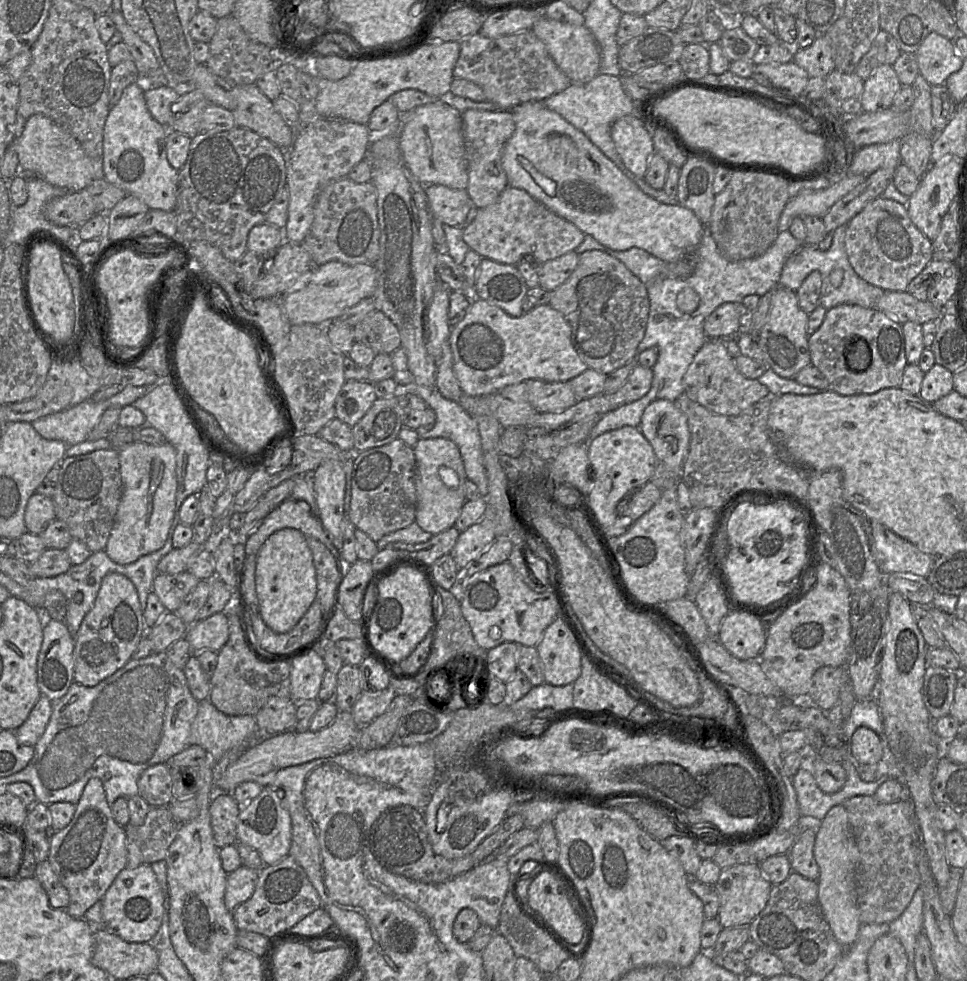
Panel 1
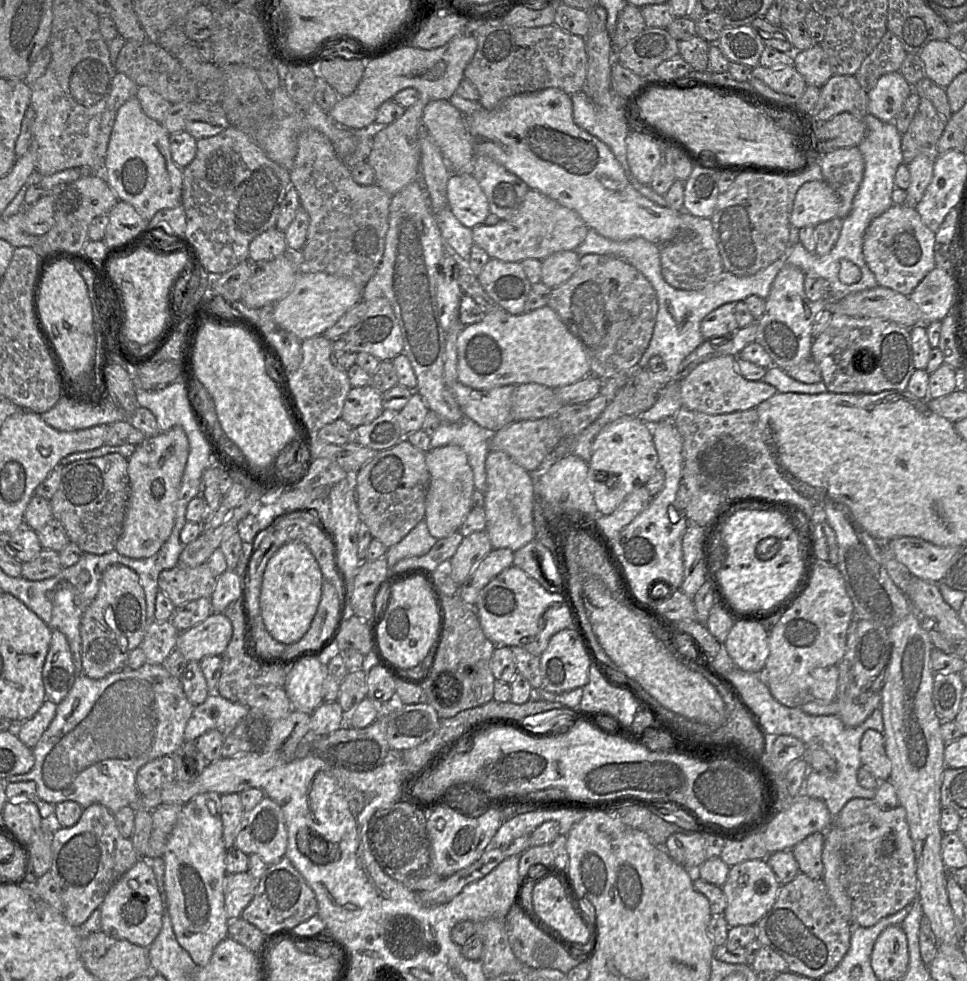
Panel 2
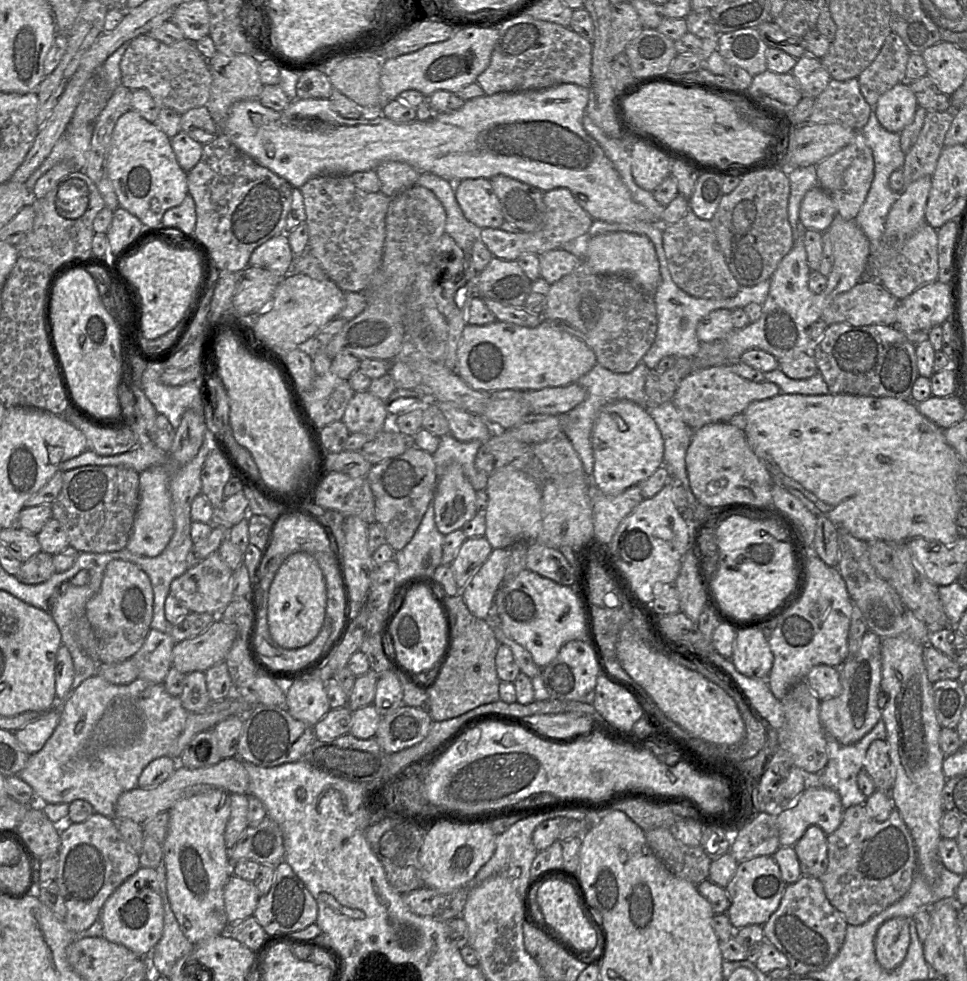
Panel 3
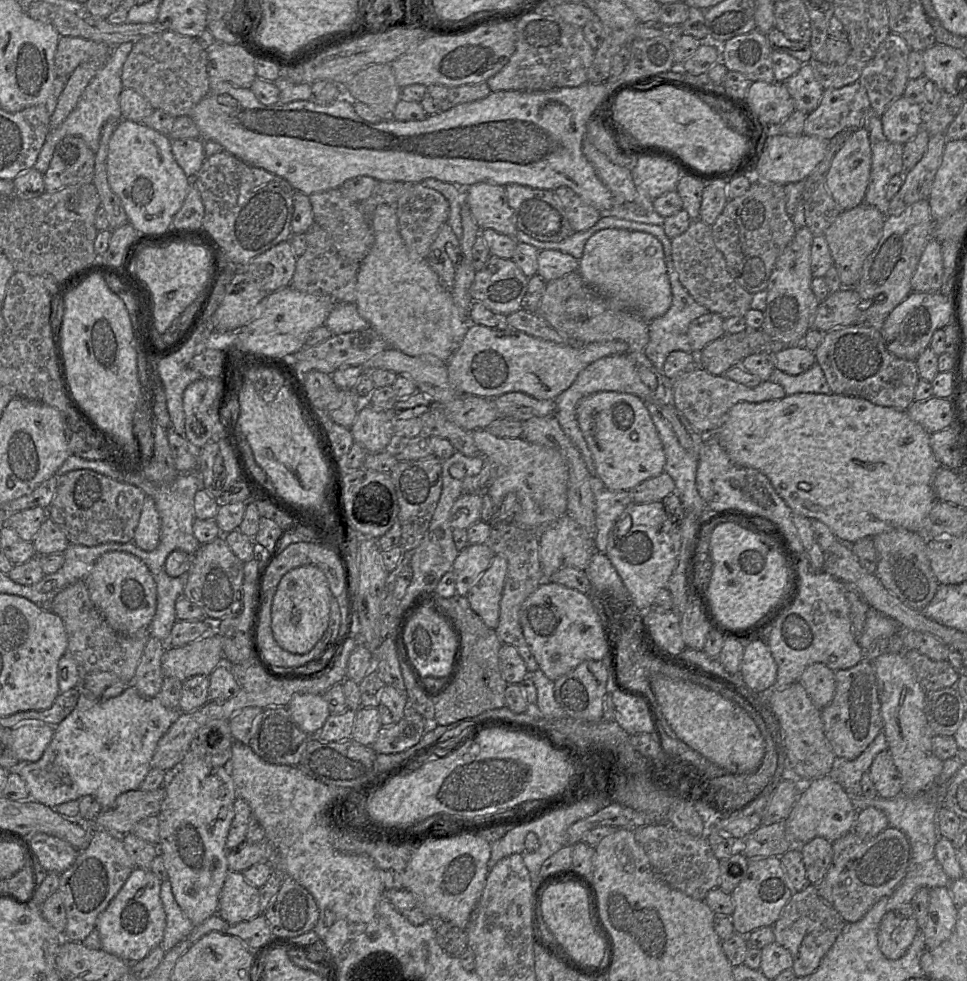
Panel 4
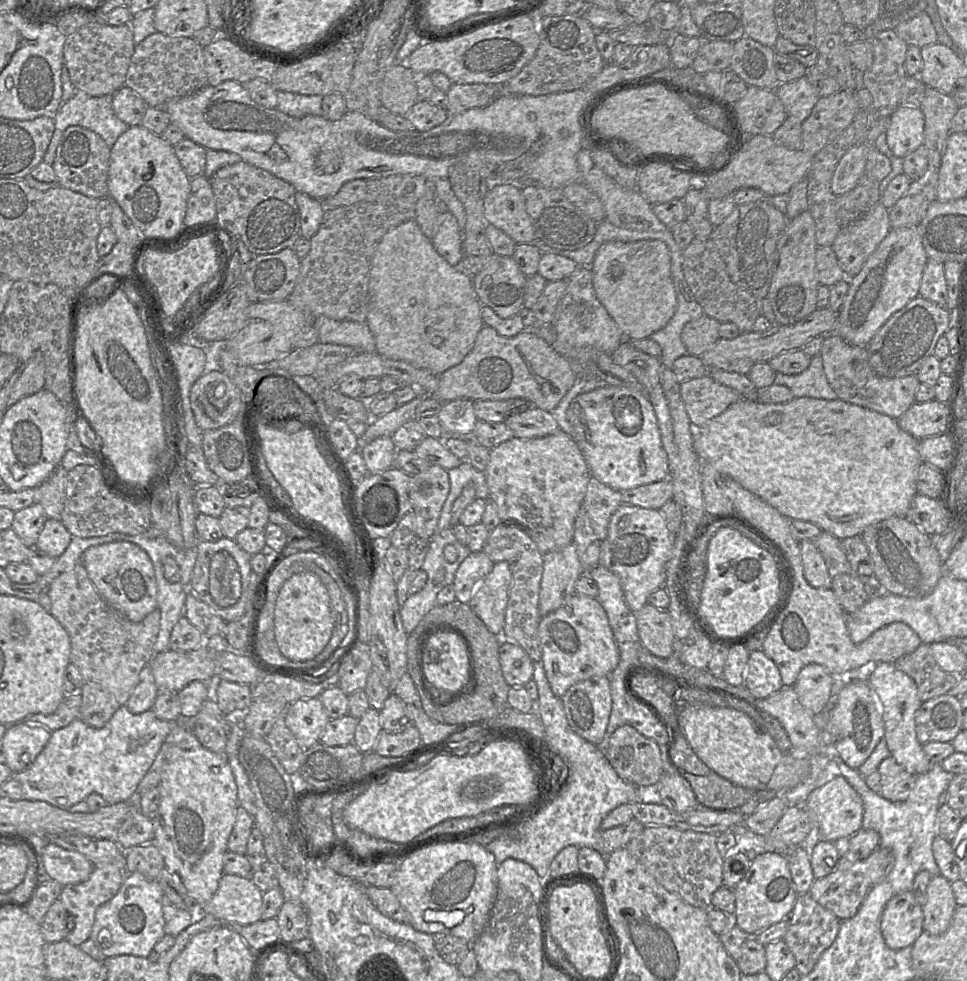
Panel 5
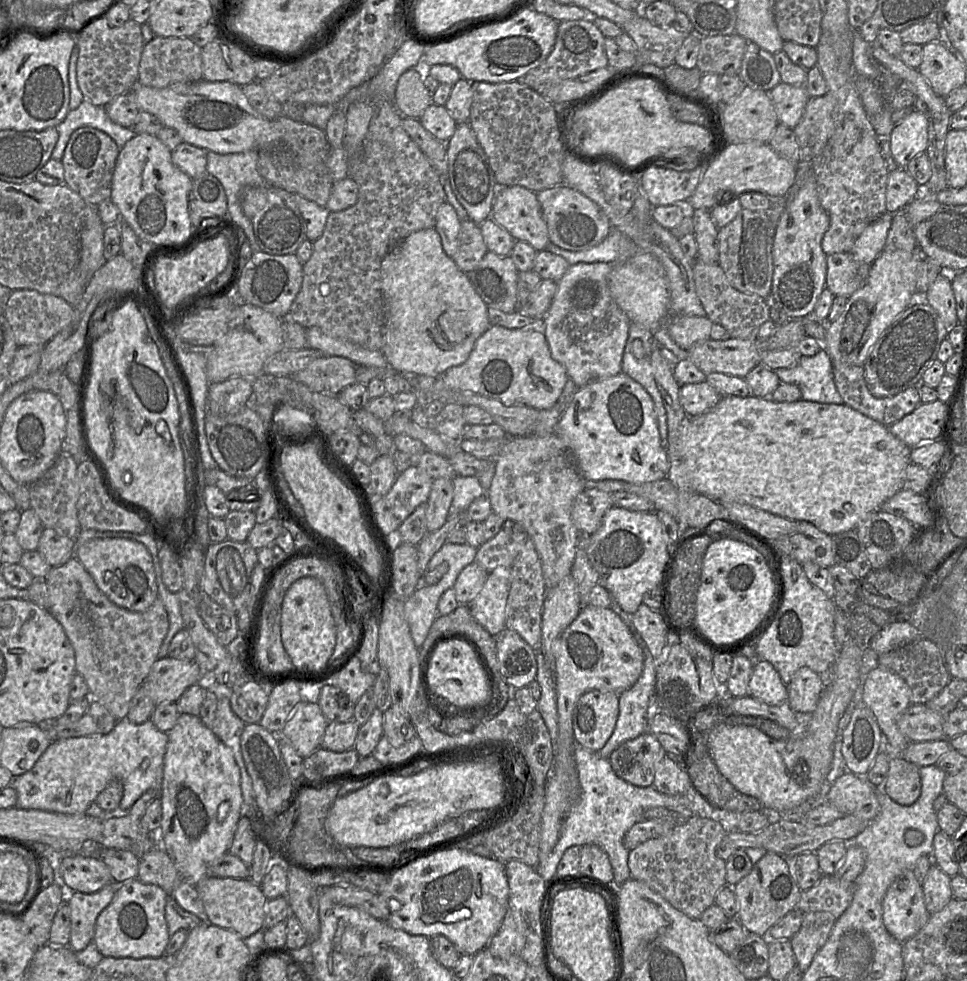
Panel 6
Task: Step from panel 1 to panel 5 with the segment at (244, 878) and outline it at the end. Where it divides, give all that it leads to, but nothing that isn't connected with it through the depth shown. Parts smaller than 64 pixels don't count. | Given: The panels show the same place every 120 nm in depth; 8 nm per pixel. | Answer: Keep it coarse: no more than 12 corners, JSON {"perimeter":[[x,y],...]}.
{"perimeter":[[224,873],[201,907],[221,921],[261,919],[262,894],[250,877]]}

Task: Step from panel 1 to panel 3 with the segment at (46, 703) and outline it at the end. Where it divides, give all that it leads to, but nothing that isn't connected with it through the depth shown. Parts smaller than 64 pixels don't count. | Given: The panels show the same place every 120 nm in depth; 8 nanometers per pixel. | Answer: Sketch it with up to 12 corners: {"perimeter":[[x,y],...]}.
{"perimeter":[[59,707],[15,732],[29,754],[39,752],[60,720]]}

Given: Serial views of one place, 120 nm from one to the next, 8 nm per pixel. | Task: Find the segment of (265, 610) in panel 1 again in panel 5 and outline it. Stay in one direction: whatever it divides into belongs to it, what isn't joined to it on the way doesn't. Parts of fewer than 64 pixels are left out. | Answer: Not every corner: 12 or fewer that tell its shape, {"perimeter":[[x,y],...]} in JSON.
{"perimeter":[[310,572],[281,587],[281,653],[312,661],[329,643],[330,598]]}

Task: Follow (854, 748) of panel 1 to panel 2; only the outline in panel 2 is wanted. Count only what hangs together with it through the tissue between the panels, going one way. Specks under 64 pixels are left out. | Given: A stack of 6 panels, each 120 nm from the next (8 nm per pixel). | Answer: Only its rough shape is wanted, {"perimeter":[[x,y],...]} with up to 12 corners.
{"perimeter":[[882,733],[860,742],[860,760],[877,780],[889,780],[891,763]]}

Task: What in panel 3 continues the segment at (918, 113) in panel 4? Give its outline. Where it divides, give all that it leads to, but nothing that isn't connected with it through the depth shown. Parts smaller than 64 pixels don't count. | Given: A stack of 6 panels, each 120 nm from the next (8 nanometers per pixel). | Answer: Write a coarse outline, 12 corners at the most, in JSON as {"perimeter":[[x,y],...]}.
{"perimeter":[[904,81],[879,97],[874,112],[882,127],[900,133],[918,103]]}

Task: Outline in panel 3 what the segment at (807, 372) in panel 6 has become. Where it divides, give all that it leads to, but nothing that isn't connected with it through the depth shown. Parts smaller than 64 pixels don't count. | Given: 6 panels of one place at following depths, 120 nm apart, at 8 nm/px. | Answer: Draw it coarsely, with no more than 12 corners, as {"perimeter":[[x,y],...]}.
{"perimeter":[[778,367],[764,373],[784,394],[830,393],[819,371],[791,379]]}

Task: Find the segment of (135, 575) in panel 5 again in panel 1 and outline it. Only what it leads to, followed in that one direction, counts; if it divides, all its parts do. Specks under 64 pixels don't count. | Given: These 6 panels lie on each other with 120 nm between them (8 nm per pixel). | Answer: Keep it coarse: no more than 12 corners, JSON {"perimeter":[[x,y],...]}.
{"perimeter":[[123,574],[104,576],[74,638],[74,682],[99,684],[147,627]]}

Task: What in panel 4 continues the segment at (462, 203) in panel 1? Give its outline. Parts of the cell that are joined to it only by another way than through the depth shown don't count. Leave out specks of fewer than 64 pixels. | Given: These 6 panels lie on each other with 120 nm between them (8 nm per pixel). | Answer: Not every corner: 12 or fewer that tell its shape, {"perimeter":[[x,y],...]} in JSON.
{"perimeter":[[486,182],[465,189],[481,230],[515,238],[516,216],[505,187]]}

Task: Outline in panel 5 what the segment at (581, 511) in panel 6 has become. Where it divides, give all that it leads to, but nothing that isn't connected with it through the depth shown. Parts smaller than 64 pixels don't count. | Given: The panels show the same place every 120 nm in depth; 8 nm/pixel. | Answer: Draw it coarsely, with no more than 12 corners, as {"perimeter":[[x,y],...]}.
{"perimeter":[[591,476],[582,506],[600,541],[621,491]]}

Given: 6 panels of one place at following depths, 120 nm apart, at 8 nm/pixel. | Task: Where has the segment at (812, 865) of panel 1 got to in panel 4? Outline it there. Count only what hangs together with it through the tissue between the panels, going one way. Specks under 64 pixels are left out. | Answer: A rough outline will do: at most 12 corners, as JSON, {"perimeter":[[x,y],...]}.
{"perimeter":[[815,837],[800,852],[809,883],[832,862],[832,843]]}

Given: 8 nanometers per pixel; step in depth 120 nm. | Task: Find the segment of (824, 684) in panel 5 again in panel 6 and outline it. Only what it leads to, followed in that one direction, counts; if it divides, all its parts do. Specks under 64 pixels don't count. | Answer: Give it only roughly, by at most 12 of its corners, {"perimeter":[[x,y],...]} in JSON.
{"perimeter":[[802,667],[787,689],[793,711],[813,713],[822,676]]}

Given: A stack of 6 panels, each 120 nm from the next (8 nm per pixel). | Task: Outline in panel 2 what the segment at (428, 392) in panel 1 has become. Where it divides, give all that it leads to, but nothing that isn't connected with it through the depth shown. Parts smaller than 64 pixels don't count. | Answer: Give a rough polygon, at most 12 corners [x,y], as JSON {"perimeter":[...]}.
{"perimeter":[[464,417],[441,421],[431,449],[460,446],[477,490],[487,490],[491,434]]}

